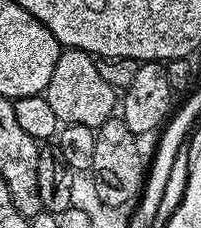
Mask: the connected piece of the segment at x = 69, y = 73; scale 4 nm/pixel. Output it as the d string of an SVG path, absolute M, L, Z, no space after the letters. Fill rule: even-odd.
M69 48L63 49L56 60L56 69L52 72L52 80L48 80L44 96L55 110L59 123L67 126L84 124L95 131L109 118L115 117L120 102L119 91L114 90L112 84L106 83L96 69L94 55Z

